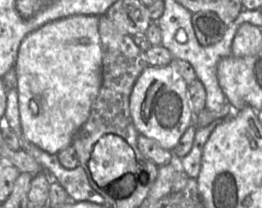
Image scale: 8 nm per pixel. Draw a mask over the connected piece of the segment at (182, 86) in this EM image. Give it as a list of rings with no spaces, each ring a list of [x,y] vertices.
[[[170,64],[148,65],[137,78],[130,95],[130,114],[137,131],[172,151],[186,129],[193,123],[188,100],[188,85]]]

